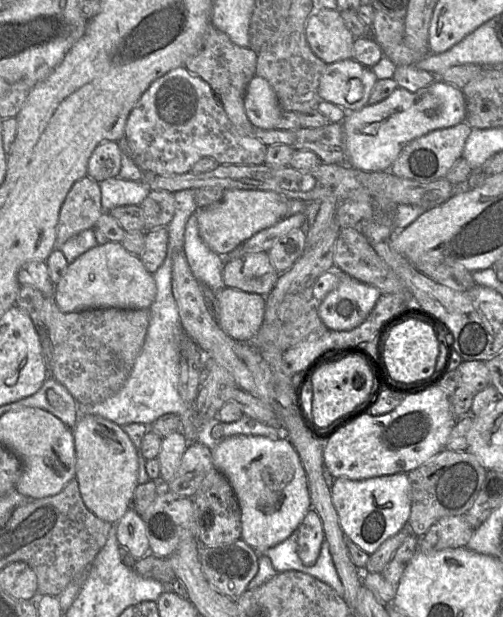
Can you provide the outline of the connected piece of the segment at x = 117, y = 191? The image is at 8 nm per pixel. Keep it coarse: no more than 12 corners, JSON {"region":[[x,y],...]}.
{"region":[[120,177],[99,184],[103,212],[140,206],[152,191]]}

